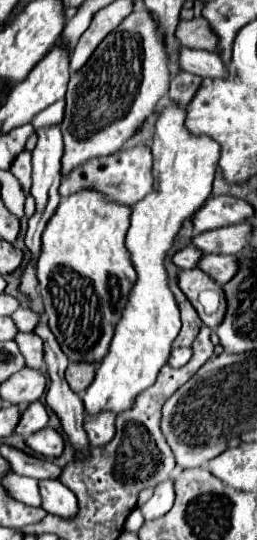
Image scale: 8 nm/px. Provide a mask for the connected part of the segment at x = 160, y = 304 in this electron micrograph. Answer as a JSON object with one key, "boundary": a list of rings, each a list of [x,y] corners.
{"boundary":[[[165,103],[153,135],[153,177],[155,189],[151,195],[133,205],[131,227],[125,239],[137,279],[129,291],[123,315],[115,327],[109,353],[95,371],[93,383],[87,387],[83,403],[87,413],[109,409],[121,413],[133,405],[135,397],[151,387],[159,369],[167,363],[171,345],[181,329],[181,315],[175,295],[169,289],[169,275],[165,269],[167,251],[173,247],[183,221],[193,217],[211,195],[211,183],[217,169],[219,145],[213,139],[191,135],[185,125],[185,109]]]}

